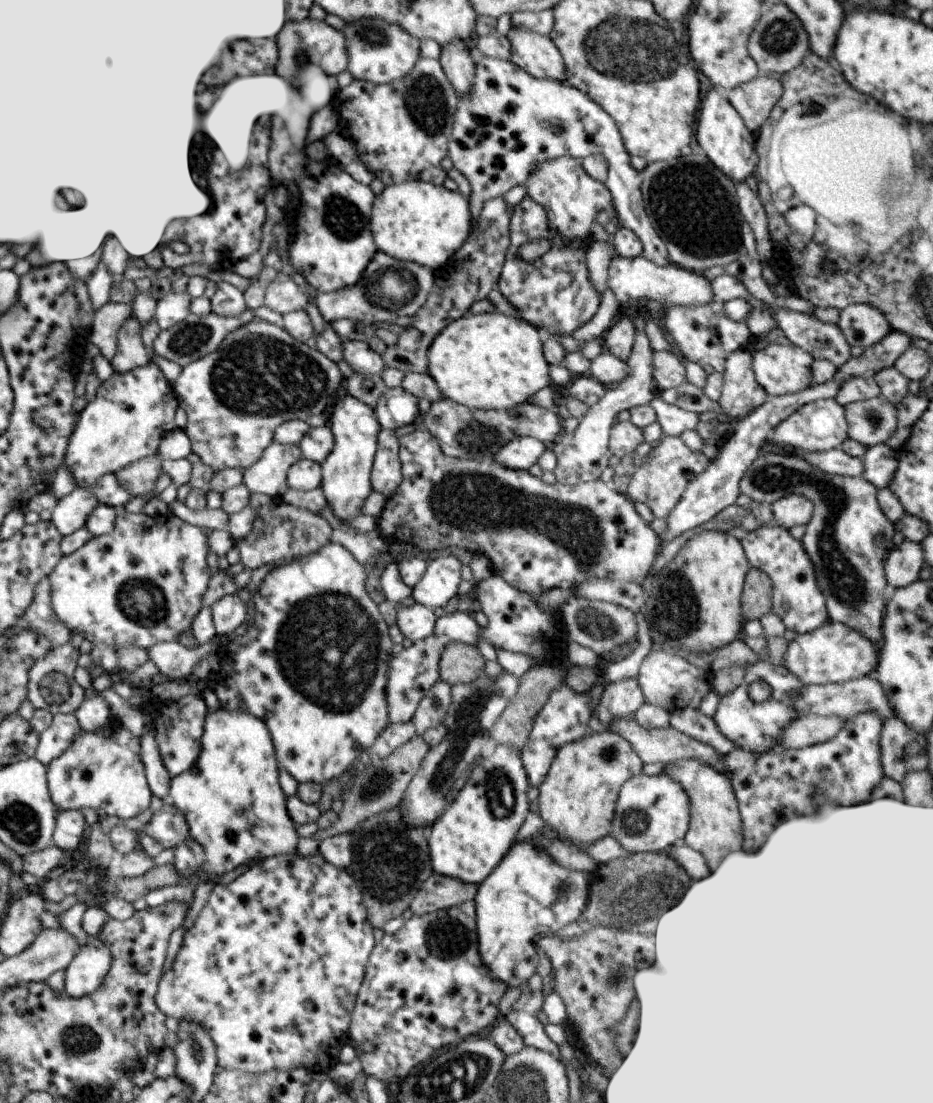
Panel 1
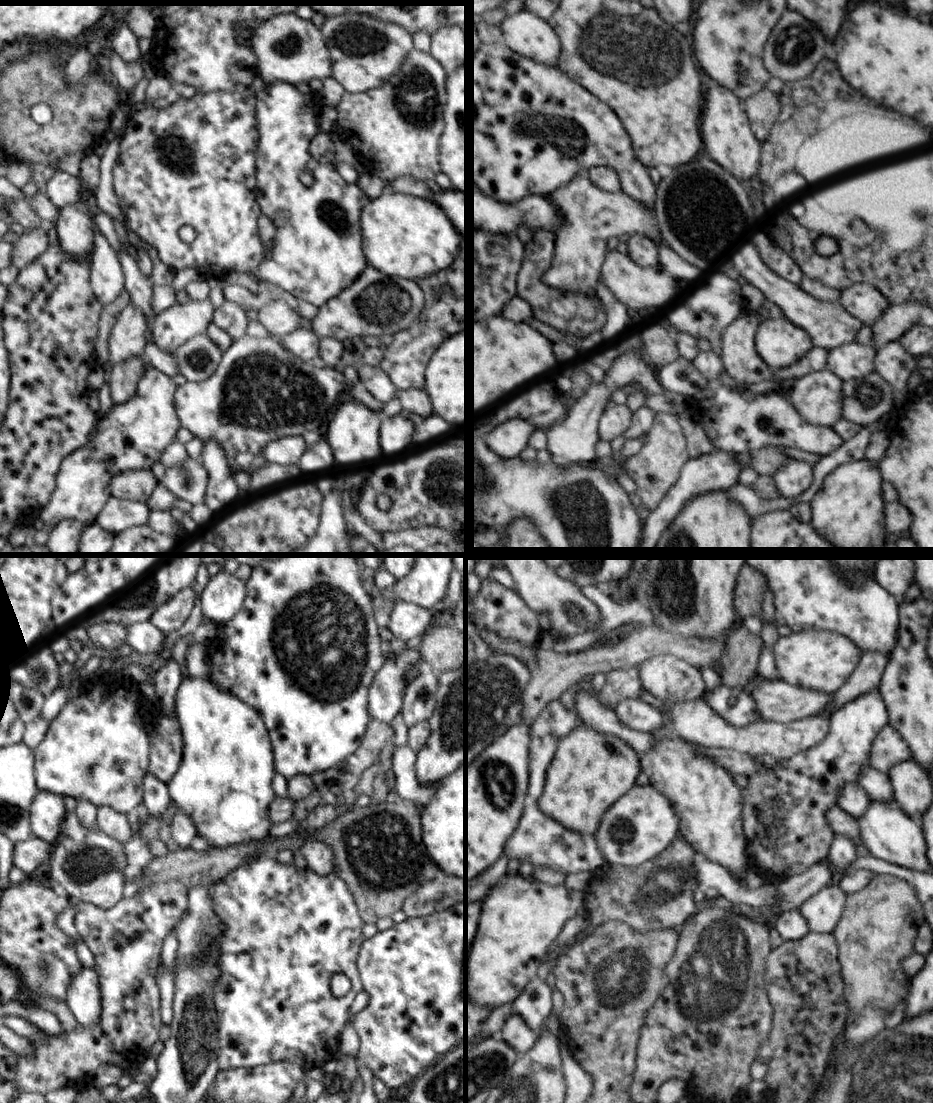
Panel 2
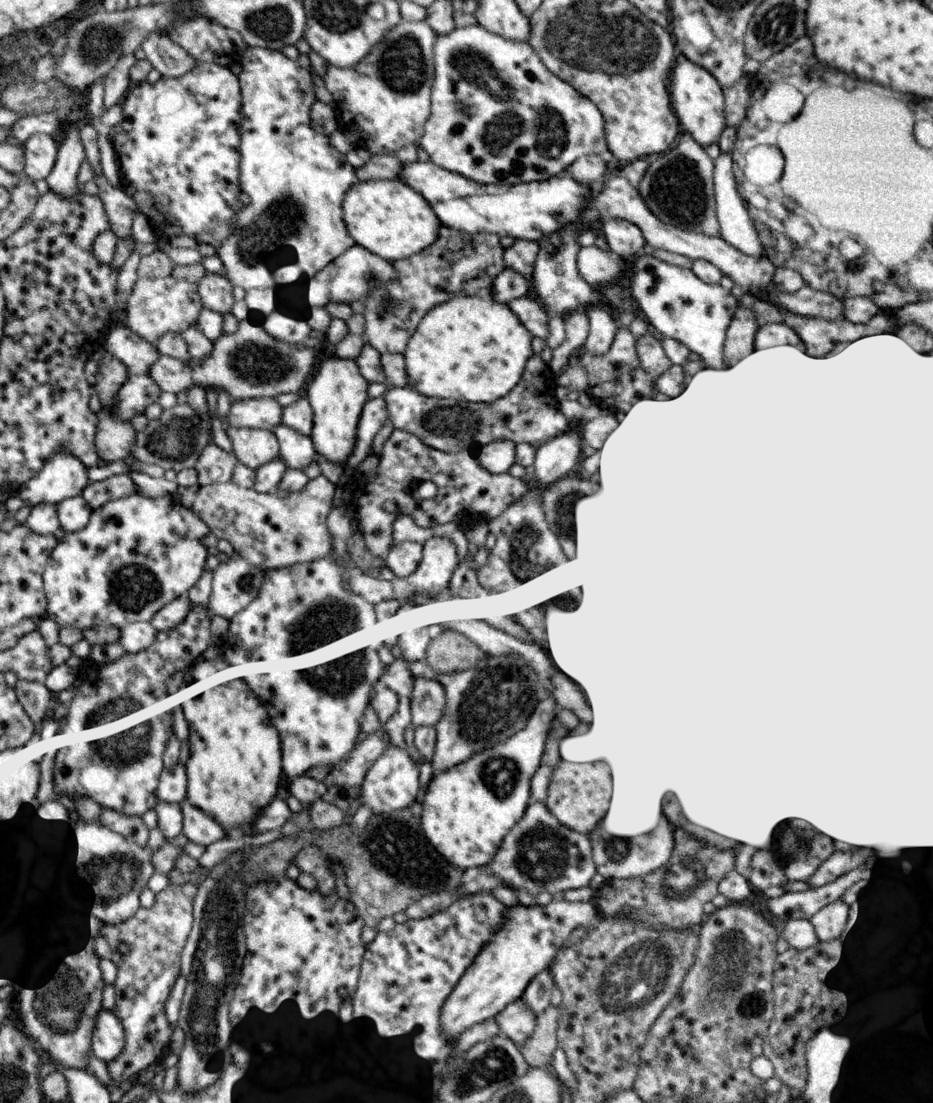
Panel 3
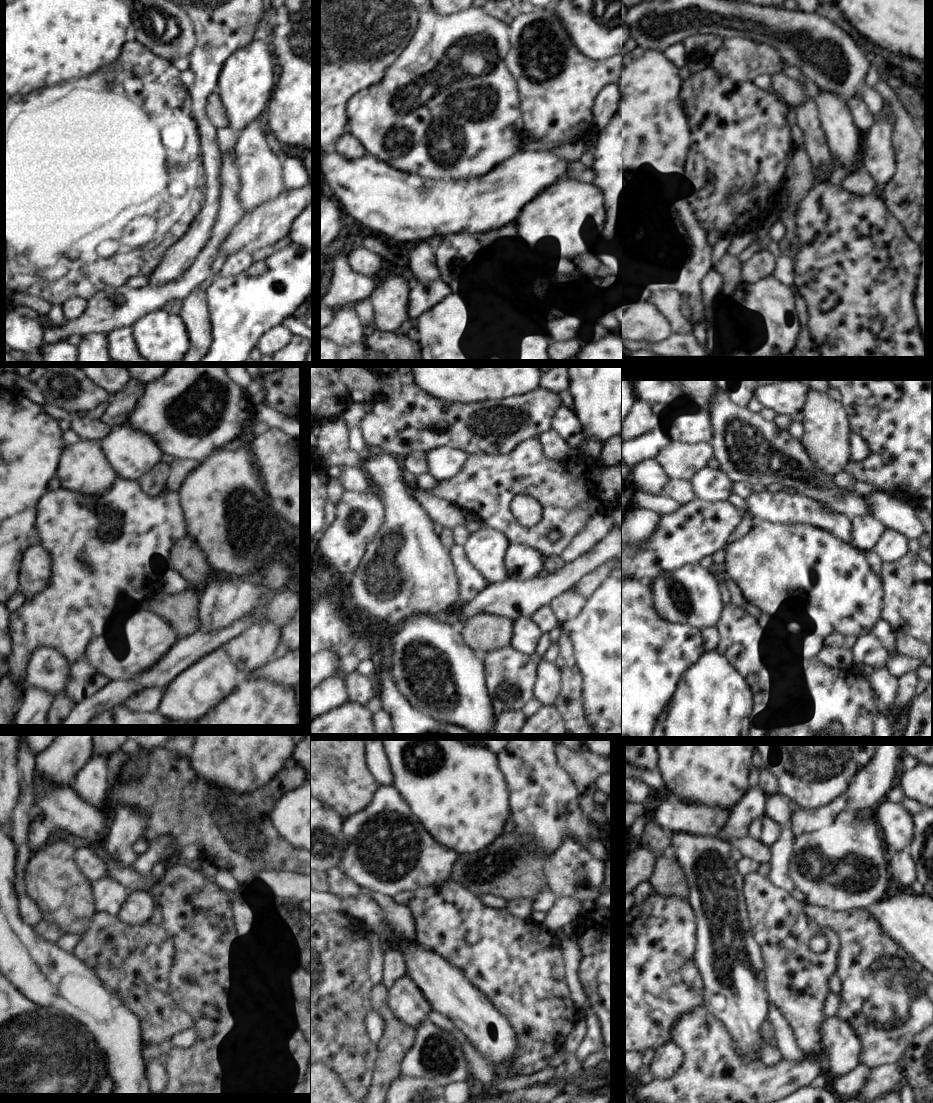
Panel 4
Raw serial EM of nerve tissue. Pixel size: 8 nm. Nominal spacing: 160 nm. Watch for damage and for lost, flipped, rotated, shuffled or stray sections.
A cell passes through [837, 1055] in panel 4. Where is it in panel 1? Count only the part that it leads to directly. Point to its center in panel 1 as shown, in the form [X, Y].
[90, 968]

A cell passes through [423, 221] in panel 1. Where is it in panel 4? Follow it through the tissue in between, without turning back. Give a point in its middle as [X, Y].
[567, 218]

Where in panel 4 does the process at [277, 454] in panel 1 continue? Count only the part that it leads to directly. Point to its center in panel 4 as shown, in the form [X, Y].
[680, 461]

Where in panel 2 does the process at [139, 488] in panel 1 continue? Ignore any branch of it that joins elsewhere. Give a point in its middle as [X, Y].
[137, 487]

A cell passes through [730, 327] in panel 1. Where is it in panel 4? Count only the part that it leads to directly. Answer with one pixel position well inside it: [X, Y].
[191, 411]

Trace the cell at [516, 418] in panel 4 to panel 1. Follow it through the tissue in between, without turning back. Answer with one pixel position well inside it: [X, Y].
[464, 433]

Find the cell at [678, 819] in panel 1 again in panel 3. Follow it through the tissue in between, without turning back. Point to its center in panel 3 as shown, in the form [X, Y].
[632, 842]

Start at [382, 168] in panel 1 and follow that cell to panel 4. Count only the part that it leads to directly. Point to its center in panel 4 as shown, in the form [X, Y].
[556, 87]

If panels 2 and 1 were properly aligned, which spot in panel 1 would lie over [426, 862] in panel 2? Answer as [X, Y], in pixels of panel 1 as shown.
[432, 860]

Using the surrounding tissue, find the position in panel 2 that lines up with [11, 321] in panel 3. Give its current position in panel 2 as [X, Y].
[18, 348]

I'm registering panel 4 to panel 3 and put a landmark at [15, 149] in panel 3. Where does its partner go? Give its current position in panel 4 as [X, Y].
[901, 155]

